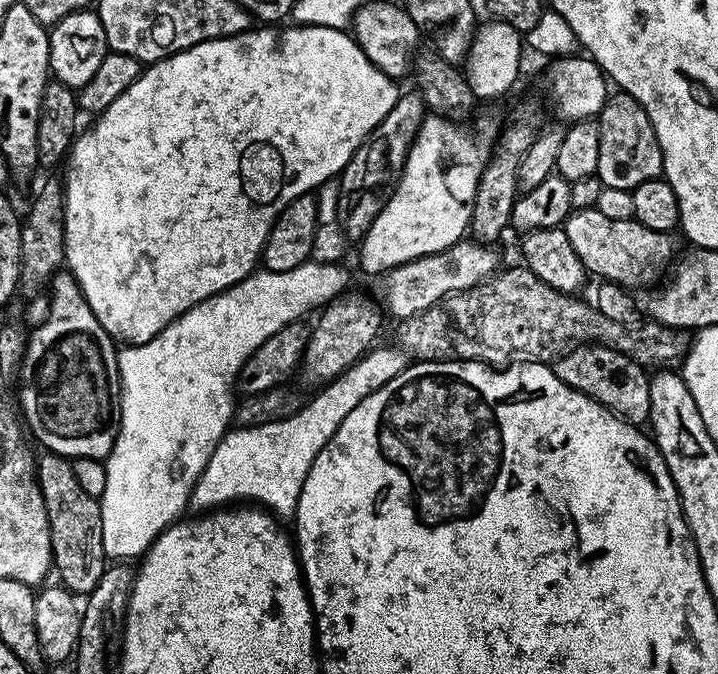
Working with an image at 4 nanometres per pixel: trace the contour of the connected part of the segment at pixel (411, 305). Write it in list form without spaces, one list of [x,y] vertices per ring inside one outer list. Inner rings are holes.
[[[461,238],[459,242],[452,244],[446,250],[400,264],[397,268],[391,268],[383,277],[384,300],[382,299],[382,304],[387,315],[389,312],[390,315],[396,316],[397,321],[405,320],[434,306],[451,292],[470,290],[474,285],[487,280],[502,264],[492,248],[495,247],[485,246],[472,238]]]

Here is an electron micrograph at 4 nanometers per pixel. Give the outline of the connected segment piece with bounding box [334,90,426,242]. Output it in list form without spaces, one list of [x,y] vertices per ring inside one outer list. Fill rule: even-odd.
[[[411,90],[401,93],[394,102],[390,114],[378,122],[378,126],[354,150],[350,162],[341,170],[334,201],[334,216],[349,241],[363,241],[374,218],[382,214],[386,202],[392,197],[404,169],[410,146],[426,115],[426,105],[420,93]]]

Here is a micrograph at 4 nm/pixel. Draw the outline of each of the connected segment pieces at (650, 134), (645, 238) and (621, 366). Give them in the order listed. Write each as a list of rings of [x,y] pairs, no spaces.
[[[619,90],[609,95],[600,115],[600,145],[598,146],[598,170],[605,188],[637,188],[642,182],[657,179],[664,170],[664,151],[658,146],[654,126],[642,110],[642,106],[630,94]]]
[[[596,207],[575,209],[562,227],[566,238],[570,238],[570,246],[574,246],[574,254],[578,254],[585,273],[592,275],[593,272],[600,276],[596,278],[601,281],[622,284],[629,290],[637,290],[643,284],[655,285],[677,255],[677,237],[673,233],[650,230],[635,218],[624,221],[606,218]]]
[[[598,343],[585,344],[582,348],[575,348],[569,356],[555,361],[551,369],[558,379],[566,382],[566,386],[596,400],[629,424],[640,426],[647,421],[650,414],[650,376],[644,365],[635,364],[625,352]]]

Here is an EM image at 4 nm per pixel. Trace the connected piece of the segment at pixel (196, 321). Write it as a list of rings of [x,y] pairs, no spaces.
[[[309,259],[308,263],[302,266],[294,266],[294,270],[282,270],[281,272],[270,272],[257,270],[252,272],[242,282],[230,286],[225,292],[217,296],[211,296],[196,304],[190,310],[186,310],[177,320],[170,322],[150,342],[145,344],[129,344],[121,347],[116,353],[118,358],[118,370],[120,371],[120,432],[112,447],[112,453],[107,456],[104,469],[106,470],[106,490],[98,498],[100,501],[100,513],[102,514],[102,550],[105,557],[112,562],[132,562],[143,557],[150,545],[156,541],[171,524],[177,523],[185,515],[184,507],[189,507],[192,499],[192,491],[198,482],[198,478],[206,470],[206,462],[210,462],[210,454],[218,446],[218,442],[229,431],[234,420],[234,395],[232,388],[237,387],[240,379],[242,366],[246,366],[246,358],[266,342],[266,338],[274,338],[282,326],[293,322],[300,322],[305,319],[307,312],[315,313],[321,306],[332,303],[345,291],[348,284],[348,272],[343,268],[343,263],[320,263]]]

